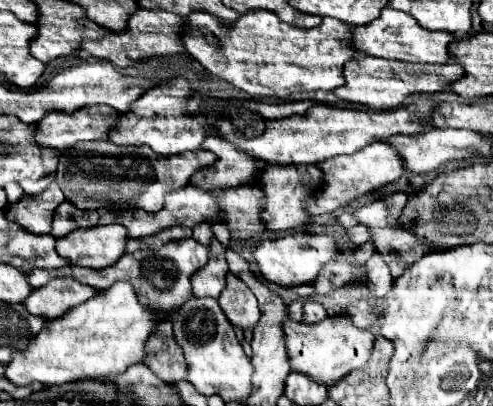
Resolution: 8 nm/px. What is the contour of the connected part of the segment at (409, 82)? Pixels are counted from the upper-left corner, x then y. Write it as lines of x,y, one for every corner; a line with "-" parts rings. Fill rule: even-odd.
359,56
359,68
351,68
347,72
347,84
337,88
335,94
343,100
349,100
355,106
367,106
375,110
397,108
405,104
405,98
411,94
431,94
443,92
453,80
459,80
465,70
451,62
451,64
403,64
397,60
385,60
375,56

